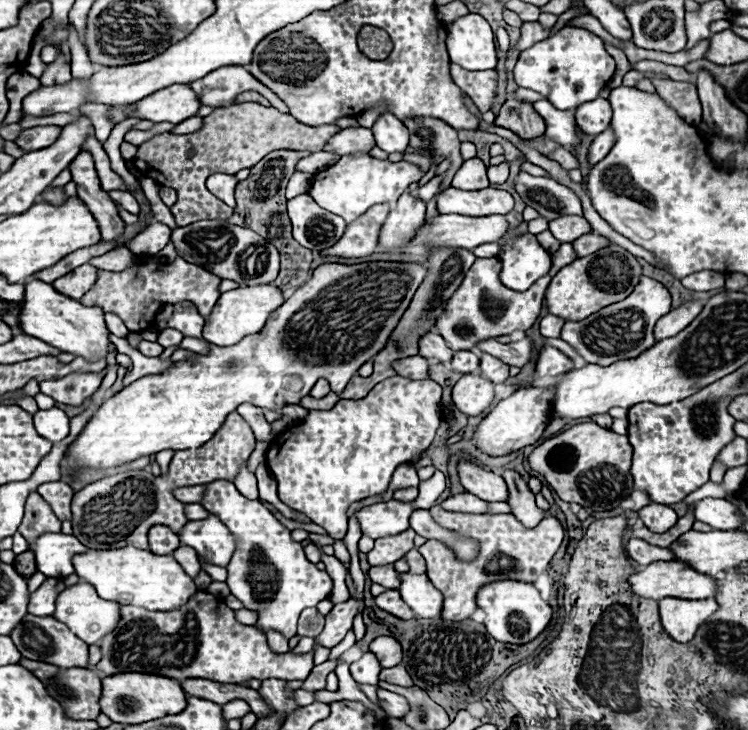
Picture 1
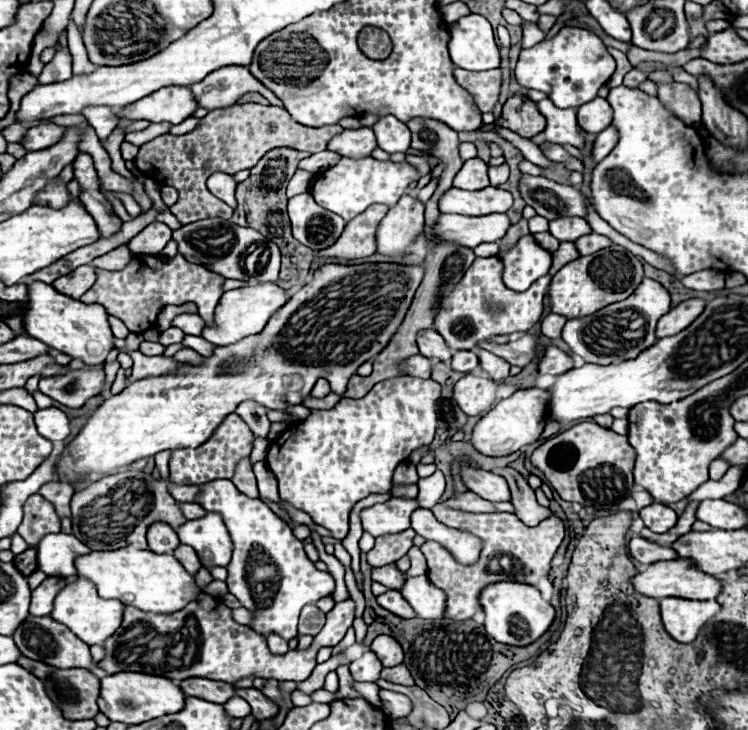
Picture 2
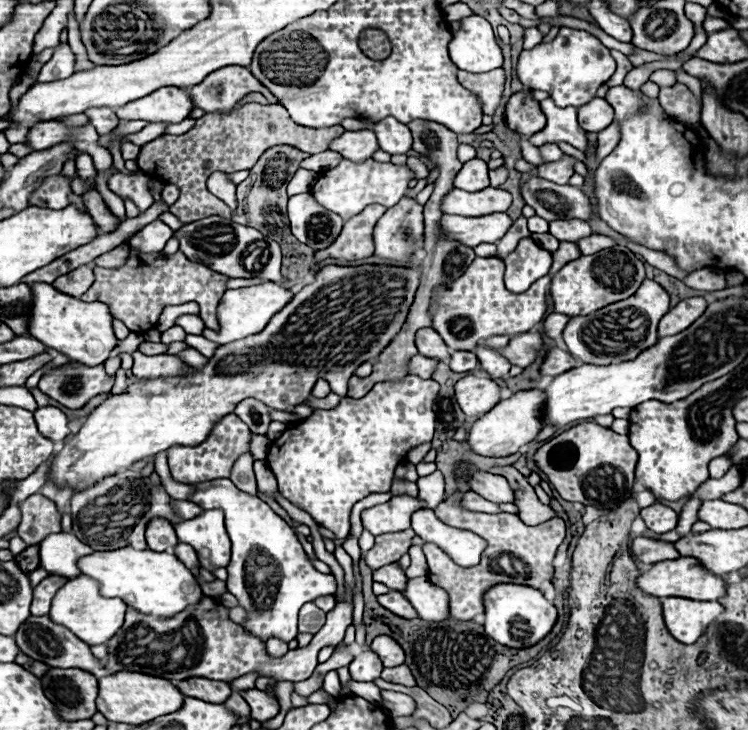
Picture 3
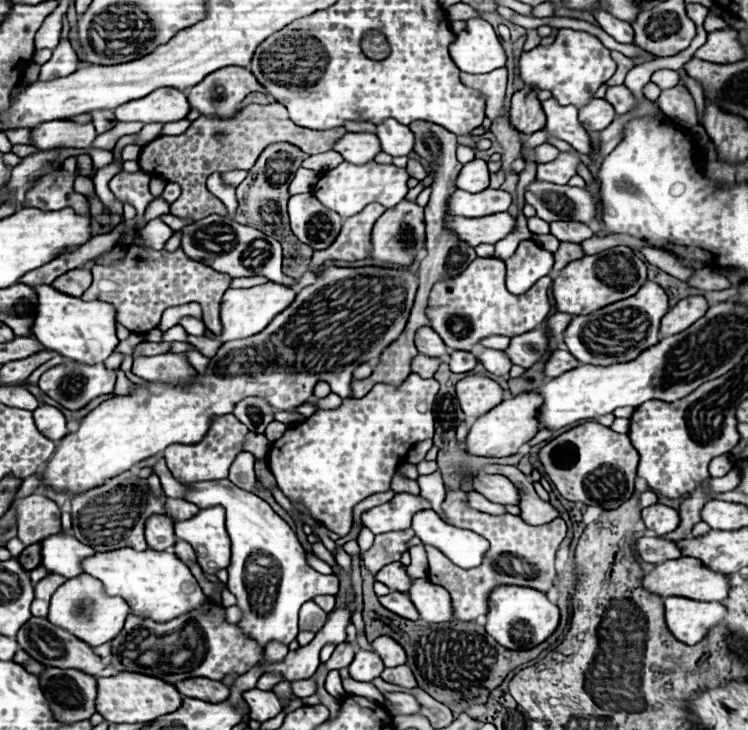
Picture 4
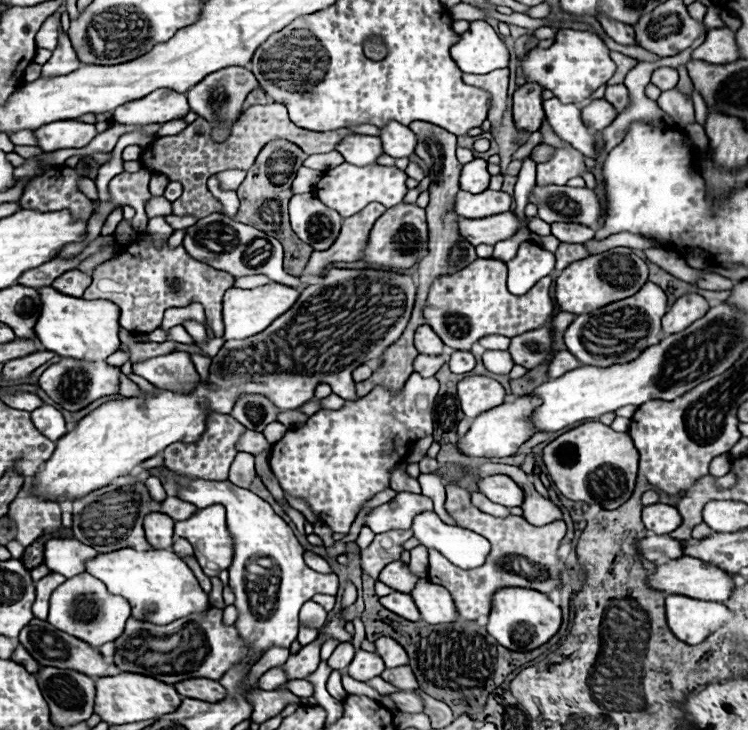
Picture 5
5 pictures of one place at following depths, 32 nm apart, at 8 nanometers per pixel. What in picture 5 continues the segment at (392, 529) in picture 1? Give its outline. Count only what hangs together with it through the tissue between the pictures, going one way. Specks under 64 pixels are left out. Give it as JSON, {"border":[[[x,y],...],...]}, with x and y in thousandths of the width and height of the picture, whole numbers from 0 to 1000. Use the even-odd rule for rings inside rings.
{"border":[[[532,674],[521,688],[503,693],[495,704],[489,704],[487,712],[500,732],[511,732],[519,726],[545,726],[551,710],[570,699],[578,699],[575,682],[564,677]]]}

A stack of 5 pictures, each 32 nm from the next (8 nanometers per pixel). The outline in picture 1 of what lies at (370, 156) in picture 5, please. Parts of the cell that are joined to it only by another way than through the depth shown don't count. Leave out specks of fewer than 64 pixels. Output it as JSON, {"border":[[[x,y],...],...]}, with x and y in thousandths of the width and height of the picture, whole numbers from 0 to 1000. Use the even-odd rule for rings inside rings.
{"border":[[[476,173],[476,175],[457,175],[452,184],[439,189],[439,195],[433,197],[433,205],[460,214],[473,208],[495,208],[500,197],[503,195],[497,189],[497,178]]]}

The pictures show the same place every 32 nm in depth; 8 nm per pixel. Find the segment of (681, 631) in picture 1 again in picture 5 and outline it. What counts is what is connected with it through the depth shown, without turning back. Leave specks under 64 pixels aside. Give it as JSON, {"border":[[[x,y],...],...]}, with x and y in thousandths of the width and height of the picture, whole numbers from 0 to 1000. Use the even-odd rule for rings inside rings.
{"border":[[[909,814],[890,816],[893,858],[917,882],[936,882],[976,844],[979,838],[963,825],[930,825],[928,819],[909,819]]]}

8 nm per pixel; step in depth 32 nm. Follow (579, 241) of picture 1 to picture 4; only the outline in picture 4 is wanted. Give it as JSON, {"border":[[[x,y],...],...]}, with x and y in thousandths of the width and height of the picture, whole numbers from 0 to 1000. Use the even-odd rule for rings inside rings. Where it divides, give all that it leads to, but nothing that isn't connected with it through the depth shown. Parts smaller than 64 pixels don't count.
{"border":[[[824,321],[824,323],[791,323],[781,332],[775,332],[781,348],[799,348],[805,342],[821,340],[821,337],[861,337],[861,332],[840,323],[840,321]]]}

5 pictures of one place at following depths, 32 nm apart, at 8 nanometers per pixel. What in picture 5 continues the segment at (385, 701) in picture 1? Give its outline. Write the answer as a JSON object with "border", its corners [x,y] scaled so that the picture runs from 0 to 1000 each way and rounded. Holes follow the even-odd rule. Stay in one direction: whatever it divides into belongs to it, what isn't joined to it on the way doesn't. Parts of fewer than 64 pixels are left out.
{"border":[[[527,948],[521,951],[527,967],[535,973],[535,975],[543,975],[543,978],[556,978],[556,975],[564,975],[564,962],[561,962],[561,953],[551,951],[551,948]]]}

